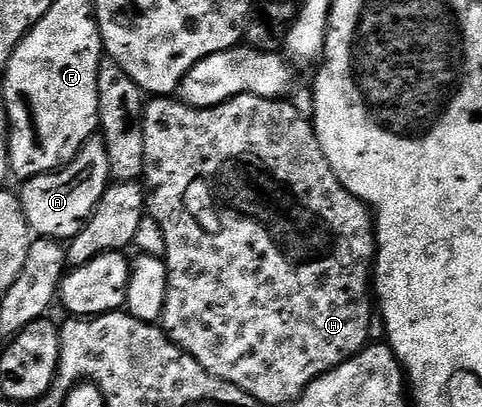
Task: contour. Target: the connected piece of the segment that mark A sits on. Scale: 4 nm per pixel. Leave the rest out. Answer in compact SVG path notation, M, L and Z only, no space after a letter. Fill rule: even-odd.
M90 140L69 165L52 174L40 174L28 179L22 185L25 187L19 190L19 197L34 235L72 240L97 211L97 205L110 184L109 157L104 141Z

